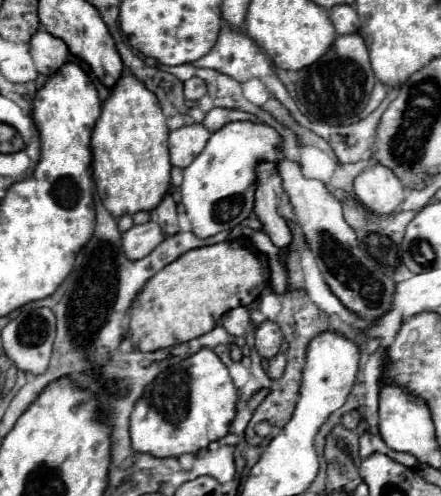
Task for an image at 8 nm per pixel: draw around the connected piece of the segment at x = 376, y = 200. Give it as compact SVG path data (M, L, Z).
M377 163L361 171L355 177L353 185L357 199L367 209L379 215L393 213L407 193L399 177L391 169L385 169L385 165L377 165Z

